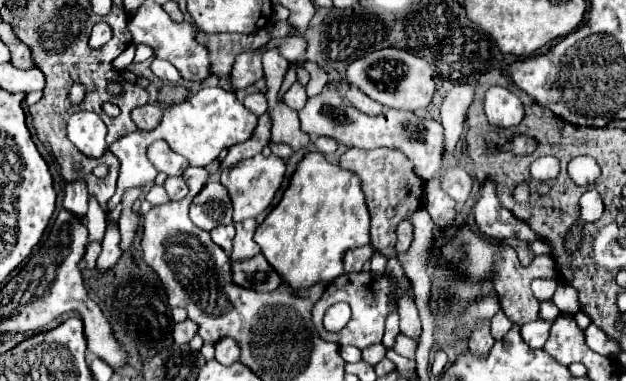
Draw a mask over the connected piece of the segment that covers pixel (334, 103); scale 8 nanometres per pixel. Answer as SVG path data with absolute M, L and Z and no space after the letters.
M334 82L326 84L326 88L318 96L308 98L306 106L300 110L300 128L306 134L330 136L338 144L344 144L346 148L392 146L394 150L402 150L414 162L414 170L438 172L438 166L442 162L442 124L440 122L418 118L414 112L402 112L402 110L386 110L378 116L368 116L356 110L344 96L340 96Z

